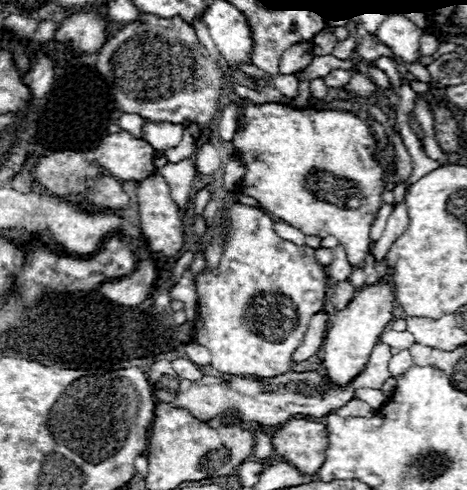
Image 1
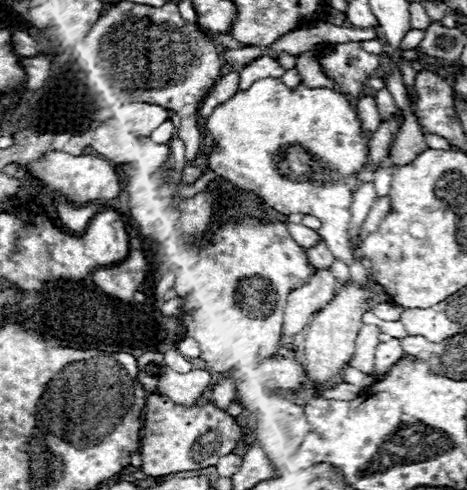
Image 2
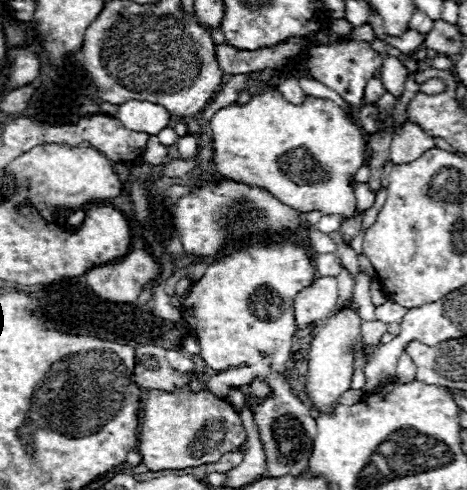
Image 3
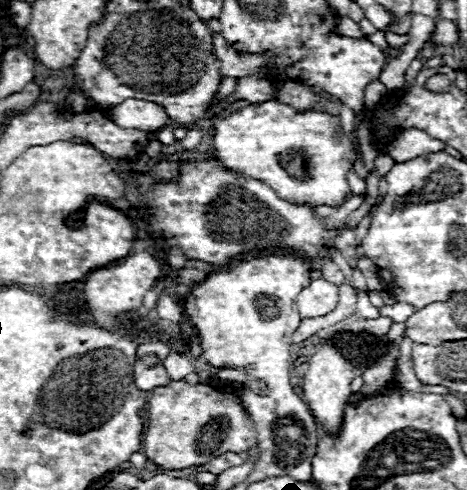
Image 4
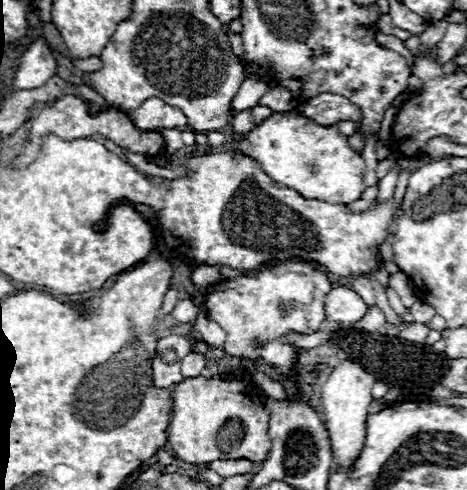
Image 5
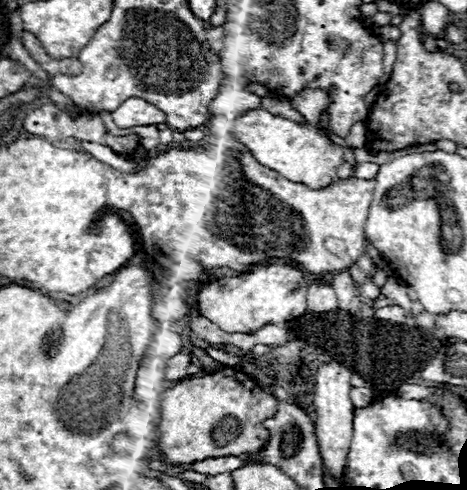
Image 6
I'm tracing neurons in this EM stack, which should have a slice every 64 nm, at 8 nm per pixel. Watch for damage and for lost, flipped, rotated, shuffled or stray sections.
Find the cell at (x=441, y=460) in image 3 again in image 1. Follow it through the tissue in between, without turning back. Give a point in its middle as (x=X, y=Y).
(x=424, y=447)

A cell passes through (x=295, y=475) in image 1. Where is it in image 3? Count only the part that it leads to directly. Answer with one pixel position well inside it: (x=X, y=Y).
(x=254, y=466)

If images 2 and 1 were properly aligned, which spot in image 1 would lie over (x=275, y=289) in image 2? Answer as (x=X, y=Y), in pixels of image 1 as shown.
(x=294, y=311)

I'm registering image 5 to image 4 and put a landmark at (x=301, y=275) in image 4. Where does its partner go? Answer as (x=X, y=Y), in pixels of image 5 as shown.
(x=323, y=277)

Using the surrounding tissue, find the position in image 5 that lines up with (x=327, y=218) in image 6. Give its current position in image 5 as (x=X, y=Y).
(x=349, y=230)

